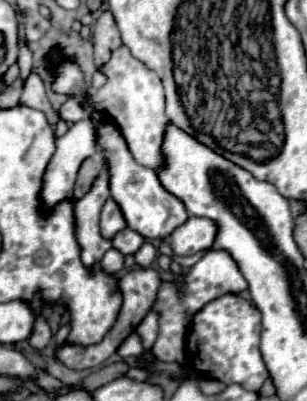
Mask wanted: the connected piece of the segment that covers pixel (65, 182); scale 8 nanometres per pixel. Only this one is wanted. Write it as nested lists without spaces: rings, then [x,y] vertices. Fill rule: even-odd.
[[[85,117],[77,123],[73,123],[69,127],[69,131],[63,137],[57,137],[57,151],[51,157],[47,171],[45,171],[45,181],[43,181],[43,189],[41,189],[41,199],[43,199],[43,209],[49,211],[57,201],[63,199],[71,199],[71,191],[73,191],[73,181],[77,177],[77,171],[81,167],[81,163],[87,157],[93,157],[99,153],[99,145],[97,145],[97,125],[93,123],[93,117]]]

